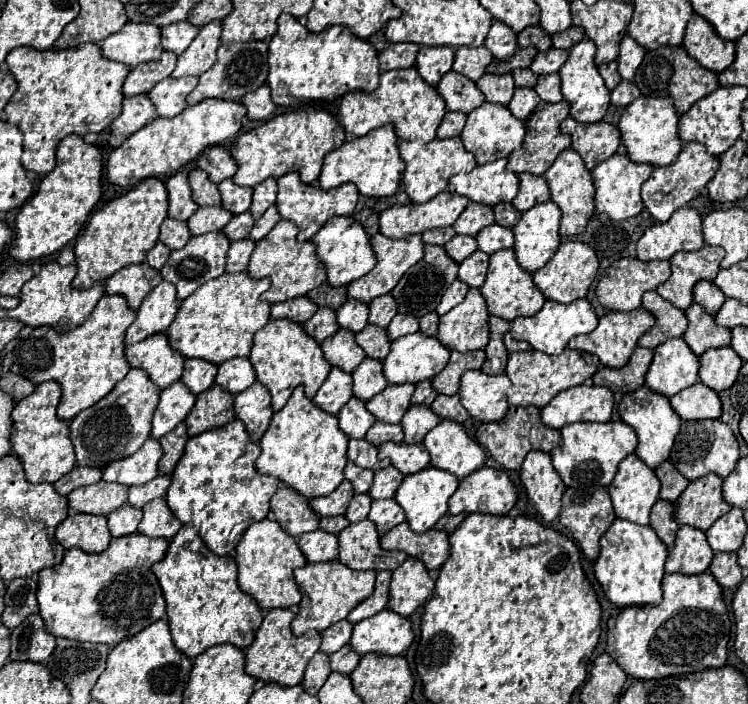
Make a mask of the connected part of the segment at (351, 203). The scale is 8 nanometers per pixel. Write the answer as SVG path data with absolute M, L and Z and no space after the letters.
M297 171L285 173L283 177L277 179L277 183L279 183L277 211L279 211L279 215L283 219L291 219L291 221L297 223L299 233L303 237L299 241L311 239L325 225L325 221L329 217L335 217L335 215L351 215L355 211L357 201L359 201L359 193L357 193L357 187L353 187L353 183L345 183L345 185L339 185L339 187L333 187L333 189L325 191L319 185L305 185L299 179L299 173Z

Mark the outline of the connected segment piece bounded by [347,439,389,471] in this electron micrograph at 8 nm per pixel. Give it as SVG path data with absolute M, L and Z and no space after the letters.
M365 439L349 441L349 453L347 455L359 467L367 467L367 469L373 469L373 471L389 467L389 461L379 459L377 453L379 453L379 449L375 445L369 445L369 441L365 441Z

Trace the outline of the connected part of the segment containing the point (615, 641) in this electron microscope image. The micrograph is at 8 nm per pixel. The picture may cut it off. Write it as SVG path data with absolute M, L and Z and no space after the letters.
M705 571L701 575L665 575L663 577L663 601L659 605L625 607L609 623L607 651L621 665L627 675L635 679L663 679L671 675L685 675L709 667L723 667L727 663L727 643L731 633L731 621L727 605L723 601L723 589L717 579Z

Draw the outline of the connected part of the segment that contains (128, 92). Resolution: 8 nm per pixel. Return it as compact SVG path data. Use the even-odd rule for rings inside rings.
M165 51L159 61L141 63L135 69L131 69L129 77L125 79L123 93L125 97L137 95L137 93L149 93L159 81L169 77L177 65L177 55Z

